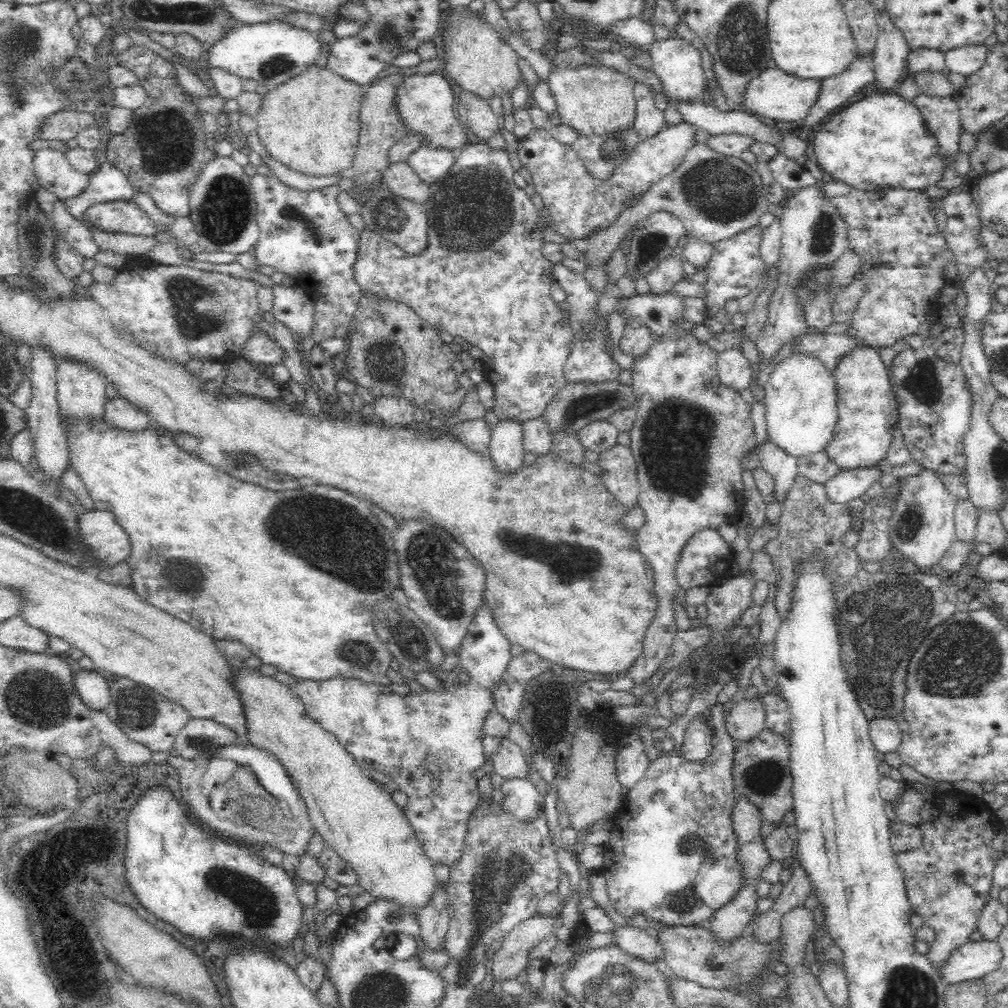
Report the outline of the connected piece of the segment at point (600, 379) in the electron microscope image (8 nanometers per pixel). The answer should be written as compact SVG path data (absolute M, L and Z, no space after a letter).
M596 318L594 334L574 336L571 355L563 364L567 384L608 384L617 380L619 365L605 352L602 333L605 318Z

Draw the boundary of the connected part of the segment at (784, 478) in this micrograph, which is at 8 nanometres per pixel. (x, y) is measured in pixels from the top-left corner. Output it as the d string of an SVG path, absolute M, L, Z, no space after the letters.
M767 439L756 451L759 454L760 467L772 477L773 502L778 502L780 506L784 507L786 498L794 486L794 480L799 474L797 458L784 454L782 450L776 448L773 442Z

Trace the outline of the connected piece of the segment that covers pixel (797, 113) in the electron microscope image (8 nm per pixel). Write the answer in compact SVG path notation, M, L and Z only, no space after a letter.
M772 65L746 83L741 102L742 110L769 123L784 122L795 125L805 117L808 109L814 104L820 83L820 80L802 80L790 76L787 72Z

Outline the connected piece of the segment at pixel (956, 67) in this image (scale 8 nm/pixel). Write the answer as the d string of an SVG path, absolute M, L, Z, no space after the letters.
M984 43L962 45L943 52L945 66L952 72L968 76L975 73L984 63L988 48Z

